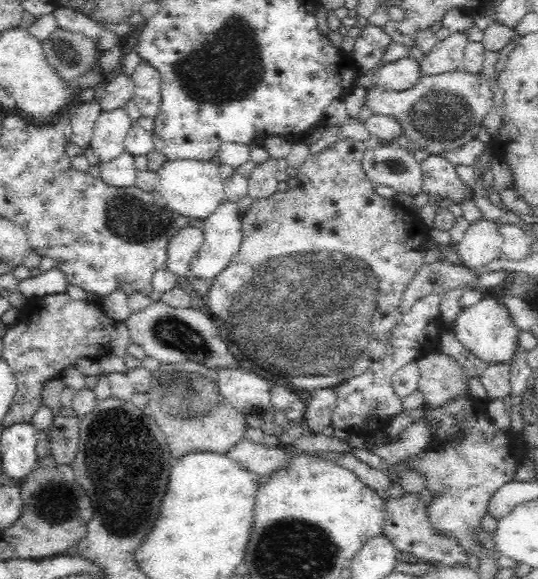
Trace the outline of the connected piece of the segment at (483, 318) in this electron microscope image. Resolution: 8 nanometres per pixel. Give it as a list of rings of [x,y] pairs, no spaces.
[[[481,298],[474,306],[464,308],[454,322],[452,331],[466,348],[485,363],[511,365],[518,354],[519,328],[508,306],[496,298]]]

